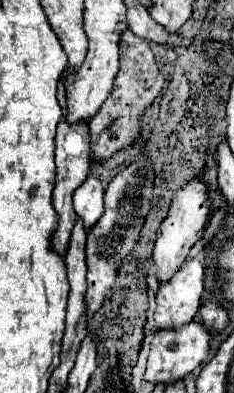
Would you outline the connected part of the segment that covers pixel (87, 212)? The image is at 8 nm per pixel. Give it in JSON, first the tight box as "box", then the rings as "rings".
{"box":[73,174,103,230],"rings":[[[93,174],[75,190],[73,206],[77,216],[85,222],[85,230],[89,230],[103,214],[103,192],[103,184]]]}

